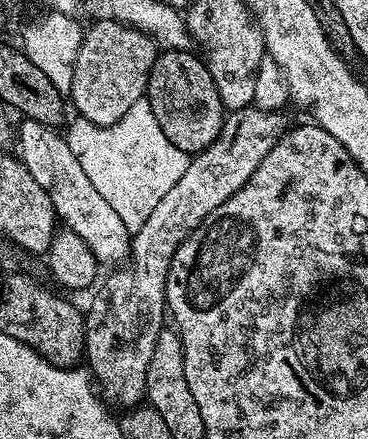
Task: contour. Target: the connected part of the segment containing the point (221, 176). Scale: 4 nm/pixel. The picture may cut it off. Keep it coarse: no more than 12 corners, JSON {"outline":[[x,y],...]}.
{"outline":[[225,115],[85,311],[84,362],[134,408],[184,244],[260,168],[287,115]]}

